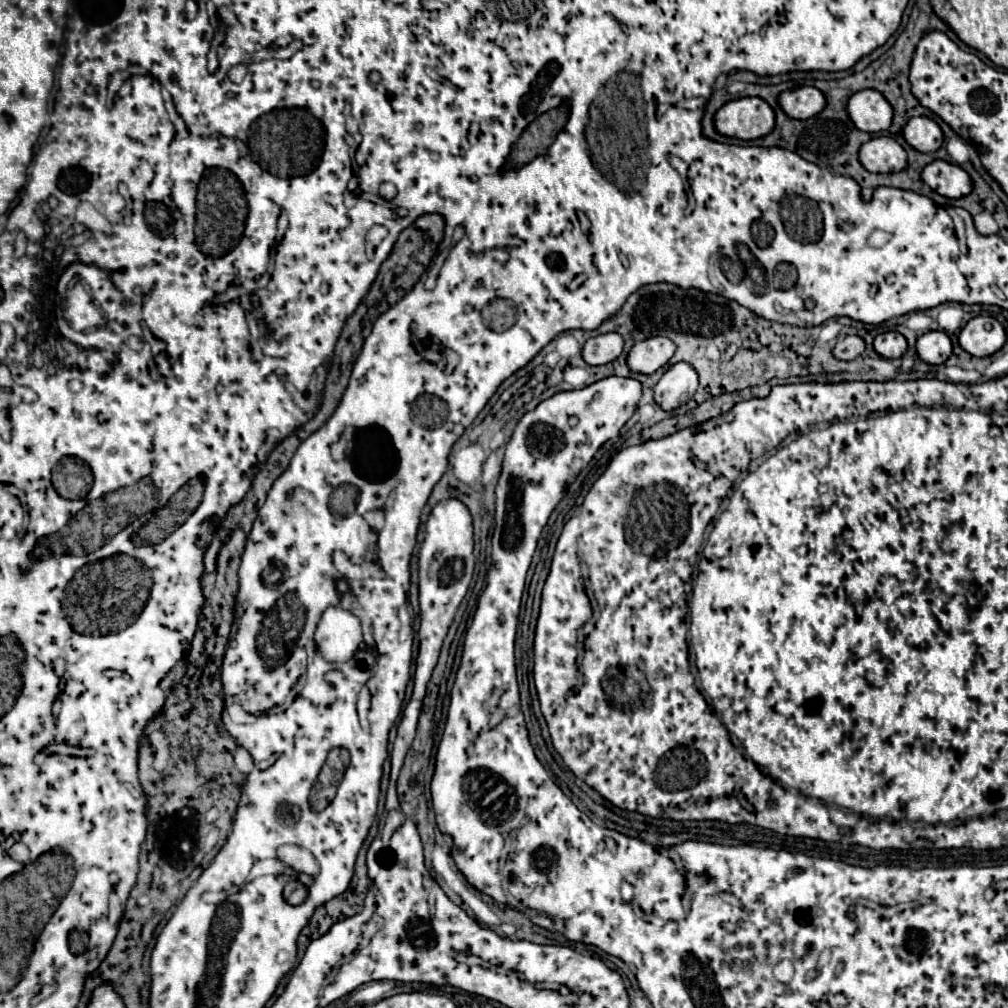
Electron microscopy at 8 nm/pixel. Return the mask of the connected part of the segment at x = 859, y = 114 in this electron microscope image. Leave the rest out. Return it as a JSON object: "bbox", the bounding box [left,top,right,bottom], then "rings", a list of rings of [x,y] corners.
{"bbox":[849,89,893,133],"rings":[[[865,89],[849,99],[849,117],[857,129],[867,133],[887,131],[893,121],[893,107],[875,89]]]}

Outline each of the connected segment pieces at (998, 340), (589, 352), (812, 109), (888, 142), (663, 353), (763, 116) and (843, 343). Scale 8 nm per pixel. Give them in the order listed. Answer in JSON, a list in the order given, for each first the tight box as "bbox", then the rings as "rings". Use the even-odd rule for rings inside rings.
[{"bbox":[959,315,1007,357],"rings":[[[981,315],[969,319],[959,335],[961,347],[975,357],[989,357],[997,353],[1005,345],[1005,339],[1007,335],[1003,325],[997,319],[981,317]],[[985,323],[993,323],[993,329],[987,331]]]},{"bbox":[583,333,623,365],"rings":[[[605,333],[587,339],[583,347],[583,359],[589,365],[605,365],[617,359],[623,351],[623,337],[619,333]]]},{"bbox":[779,87,825,119],"rings":[[[799,87],[779,95],[783,111],[793,119],[809,119],[825,107],[825,95],[817,87]]]},{"bbox":[859,137,907,173],"rings":[[[893,137],[869,139],[859,151],[859,159],[873,173],[895,173],[907,167],[907,153]]]},{"bbox":[629,337,677,375],"rings":[[[649,337],[649,339],[637,341],[629,351],[629,367],[635,373],[651,375],[659,367],[669,363],[675,349],[677,349],[675,343],[667,337]]]},{"bbox":[715,97,775,141],"rings":[[[761,97],[733,99],[717,111],[715,127],[727,137],[751,141],[773,131],[775,111]]]},{"bbox":[833,335,865,361],"rings":[[[847,335],[847,337],[843,337],[843,339],[837,341],[837,345],[833,349],[833,355],[837,359],[849,361],[849,359],[859,357],[863,351],[865,351],[865,341],[859,335]]]}]

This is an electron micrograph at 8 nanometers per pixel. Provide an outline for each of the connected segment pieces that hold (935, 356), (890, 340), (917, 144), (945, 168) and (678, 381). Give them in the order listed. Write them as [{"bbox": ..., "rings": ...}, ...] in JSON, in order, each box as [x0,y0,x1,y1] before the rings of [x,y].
[{"bbox":[917,331,953,365],"rings":[[[927,331],[917,339],[917,353],[925,363],[941,365],[949,359],[951,351],[953,345],[945,331]]]},{"bbox":[873,331,907,359],"rings":[[[887,331],[877,335],[873,345],[875,345],[875,351],[887,359],[903,357],[903,353],[907,351],[907,339],[899,331]]]},{"bbox":[903,117,943,153],"rings":[[[913,117],[903,129],[905,141],[921,153],[937,151],[943,145],[941,127],[929,117]]]},{"bbox":[923,161,973,199],"rings":[[[933,161],[923,169],[923,181],[937,191],[943,197],[951,197],[951,199],[959,199],[965,197],[973,191],[973,183],[971,177],[965,169],[961,169],[959,165],[947,163],[947,161]]]},{"bbox":[655,361,699,411],"rings":[[[685,361],[675,363],[663,373],[661,381],[657,383],[655,401],[657,405],[661,405],[661,409],[673,411],[695,395],[697,385],[699,385],[699,375],[689,363]]]}]

